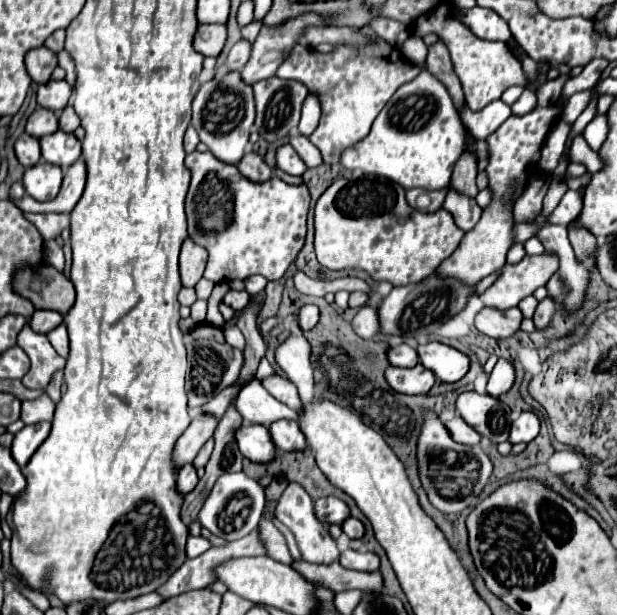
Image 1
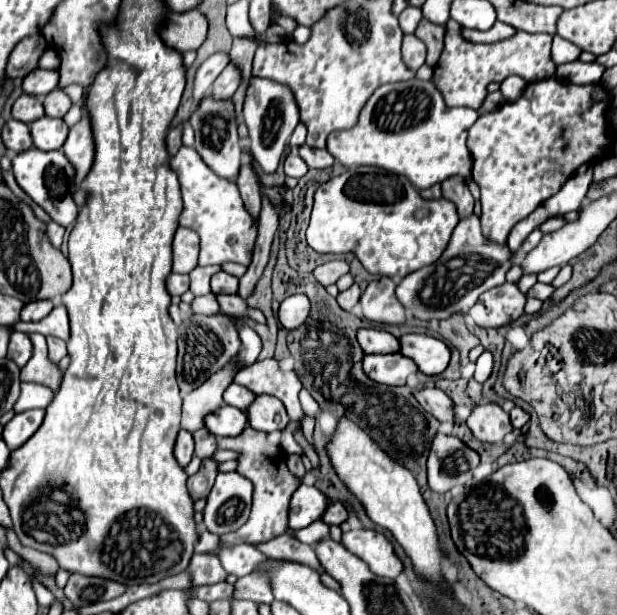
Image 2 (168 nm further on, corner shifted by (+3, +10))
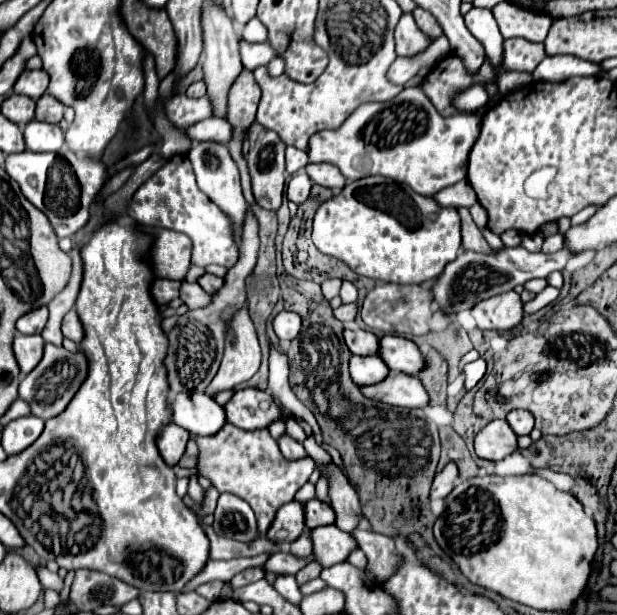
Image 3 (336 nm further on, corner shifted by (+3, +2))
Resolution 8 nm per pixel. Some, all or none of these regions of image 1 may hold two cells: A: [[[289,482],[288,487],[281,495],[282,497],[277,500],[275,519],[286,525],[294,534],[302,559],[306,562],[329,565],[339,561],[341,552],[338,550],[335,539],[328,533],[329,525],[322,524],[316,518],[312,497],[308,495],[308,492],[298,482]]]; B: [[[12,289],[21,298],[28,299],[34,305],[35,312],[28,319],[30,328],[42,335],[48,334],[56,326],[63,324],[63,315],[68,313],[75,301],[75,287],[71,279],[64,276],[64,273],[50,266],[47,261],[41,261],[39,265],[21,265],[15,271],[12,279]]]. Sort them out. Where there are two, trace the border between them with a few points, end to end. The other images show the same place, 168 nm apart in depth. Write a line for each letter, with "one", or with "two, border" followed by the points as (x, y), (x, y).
A: one
B: two, border (35, 309), (54, 309), (62, 315)

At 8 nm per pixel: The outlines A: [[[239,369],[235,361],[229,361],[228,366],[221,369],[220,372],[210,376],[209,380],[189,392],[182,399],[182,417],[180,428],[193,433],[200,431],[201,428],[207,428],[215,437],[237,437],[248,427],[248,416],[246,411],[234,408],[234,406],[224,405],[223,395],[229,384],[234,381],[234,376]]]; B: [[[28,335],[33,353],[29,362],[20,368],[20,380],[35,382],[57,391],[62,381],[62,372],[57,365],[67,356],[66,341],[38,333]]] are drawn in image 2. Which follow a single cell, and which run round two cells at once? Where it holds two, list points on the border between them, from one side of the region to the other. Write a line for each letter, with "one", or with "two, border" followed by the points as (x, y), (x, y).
A: two, border (223, 405), (204, 419), (206, 426)
B: two, border (46, 337), (47, 357), (56, 365)

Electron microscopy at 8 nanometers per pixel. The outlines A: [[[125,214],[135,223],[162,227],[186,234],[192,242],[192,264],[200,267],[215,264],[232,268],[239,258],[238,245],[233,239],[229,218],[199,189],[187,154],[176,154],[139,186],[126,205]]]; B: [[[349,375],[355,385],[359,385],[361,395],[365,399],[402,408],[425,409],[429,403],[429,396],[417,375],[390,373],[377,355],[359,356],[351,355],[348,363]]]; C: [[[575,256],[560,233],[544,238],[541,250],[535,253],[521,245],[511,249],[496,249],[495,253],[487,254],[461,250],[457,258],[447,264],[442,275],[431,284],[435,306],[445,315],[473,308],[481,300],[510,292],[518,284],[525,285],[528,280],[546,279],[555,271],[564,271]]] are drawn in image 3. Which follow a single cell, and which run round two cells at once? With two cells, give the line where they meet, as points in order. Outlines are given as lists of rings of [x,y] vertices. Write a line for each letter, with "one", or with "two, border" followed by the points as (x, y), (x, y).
A: one
B: two, border (390, 373), (375, 383), (359, 385)
C: two, border (565, 240), (552, 253), (539, 251)

